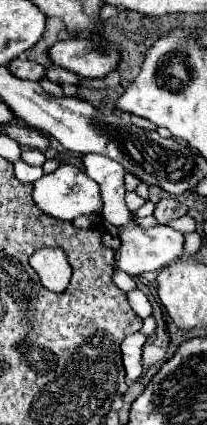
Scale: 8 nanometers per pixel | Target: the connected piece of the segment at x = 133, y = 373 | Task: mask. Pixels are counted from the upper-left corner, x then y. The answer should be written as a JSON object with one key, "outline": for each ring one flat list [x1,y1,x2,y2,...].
{"outline":[[134,333,130,337,126,337,120,345,120,353,122,353,122,365,126,369,126,377,130,381,136,381,142,375,142,365,140,365,140,357,142,357,142,345,146,343,146,335,142,333]]}

